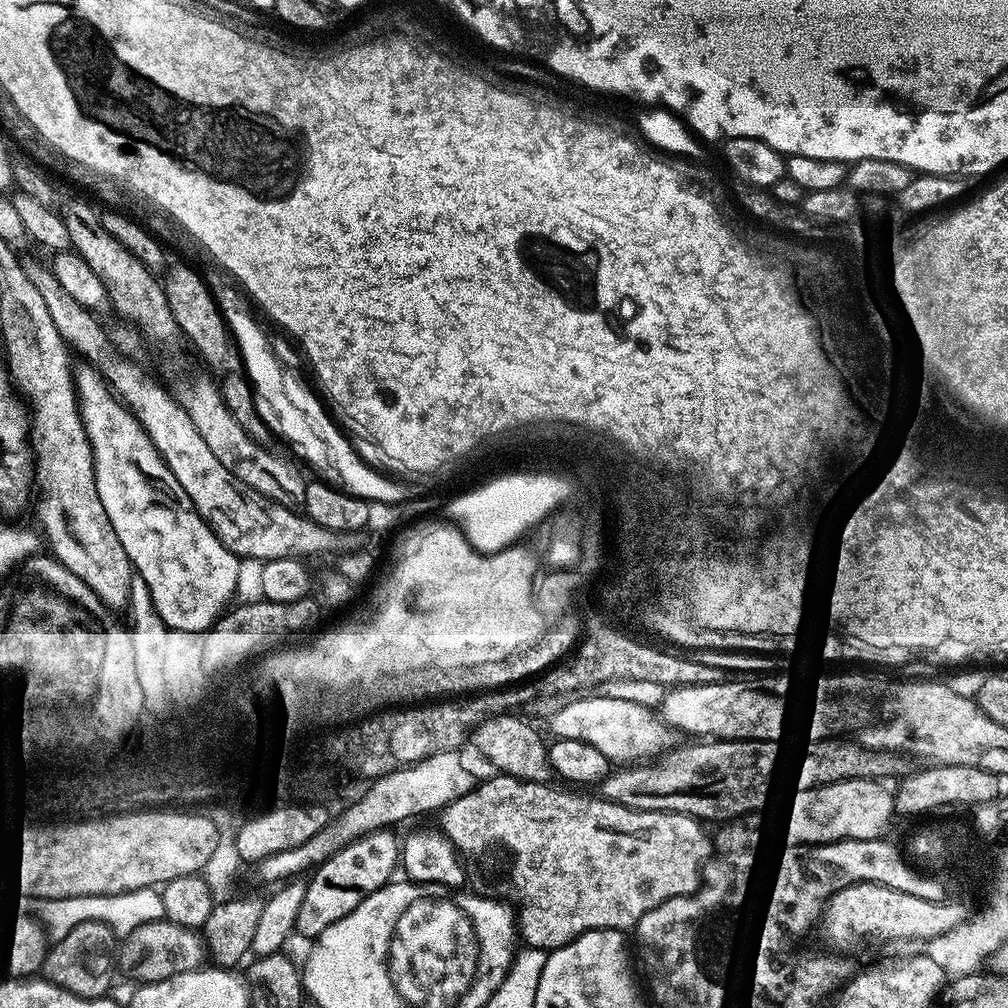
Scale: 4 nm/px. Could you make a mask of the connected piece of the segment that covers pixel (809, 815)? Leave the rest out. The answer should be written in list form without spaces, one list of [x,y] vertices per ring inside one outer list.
[[[859,779],[859,780],[842,780],[836,781],[833,784],[822,785],[818,788],[804,789],[801,792],[793,791],[791,793],[792,801],[788,804],[788,817],[784,820],[784,832],[789,841],[795,842],[797,844],[832,844],[839,840],[856,840],[856,839],[878,839],[885,835],[884,827],[888,824],[888,819],[894,816],[894,800],[890,795],[888,797],[888,792],[883,788],[885,786],[879,779]]]

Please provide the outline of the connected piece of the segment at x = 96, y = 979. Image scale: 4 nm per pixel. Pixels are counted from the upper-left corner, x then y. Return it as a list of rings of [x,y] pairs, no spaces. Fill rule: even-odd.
[[[100,920],[78,924],[62,939],[53,943],[43,960],[41,973],[45,979],[69,989],[80,997],[103,999],[115,981],[114,970],[118,966],[117,931],[112,925]]]

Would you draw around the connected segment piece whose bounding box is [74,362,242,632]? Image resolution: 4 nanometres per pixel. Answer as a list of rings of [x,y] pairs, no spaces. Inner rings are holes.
[[[84,362],[75,369],[74,379],[80,401],[80,417],[92,447],[98,498],[102,498],[102,510],[106,510],[106,518],[110,518],[110,526],[114,526],[114,534],[118,534],[118,542],[122,542],[122,550],[126,550],[135,575],[146,582],[150,598],[166,627],[179,632],[206,631],[233,603],[232,595],[240,584],[241,557],[234,555],[196,513],[190,498],[182,486],[178,486],[174,474],[164,465],[164,460],[157,454],[140,423],[114,397],[99,372]]]

